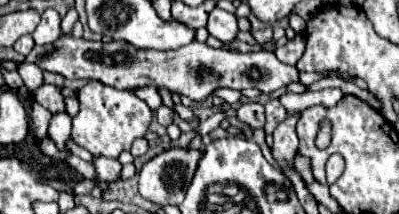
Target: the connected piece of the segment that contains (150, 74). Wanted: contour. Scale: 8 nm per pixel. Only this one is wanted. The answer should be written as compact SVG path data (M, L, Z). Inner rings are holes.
M60 36L52 44L34 46L26 56L26 62L38 64L42 70L58 72L66 78L86 78L98 80L106 86L114 86L120 90L134 90L138 86L162 86L170 92L184 94L196 102L210 96L216 88L258 88L260 92L274 92L286 88L290 82L300 82L298 68L280 62L274 52L230 52L230 50L216 50L202 42L190 42L178 50L158 52L158 50L136 50L126 42L88 42L84 38L74 36Z

